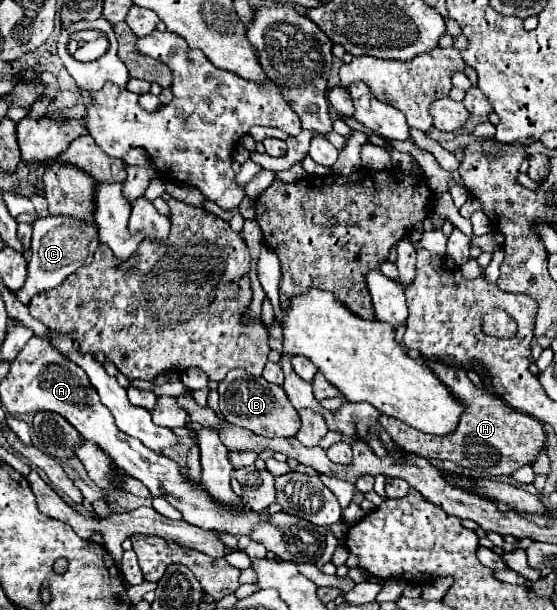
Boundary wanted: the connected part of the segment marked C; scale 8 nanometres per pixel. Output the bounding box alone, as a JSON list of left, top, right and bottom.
[16,216,100,304]

